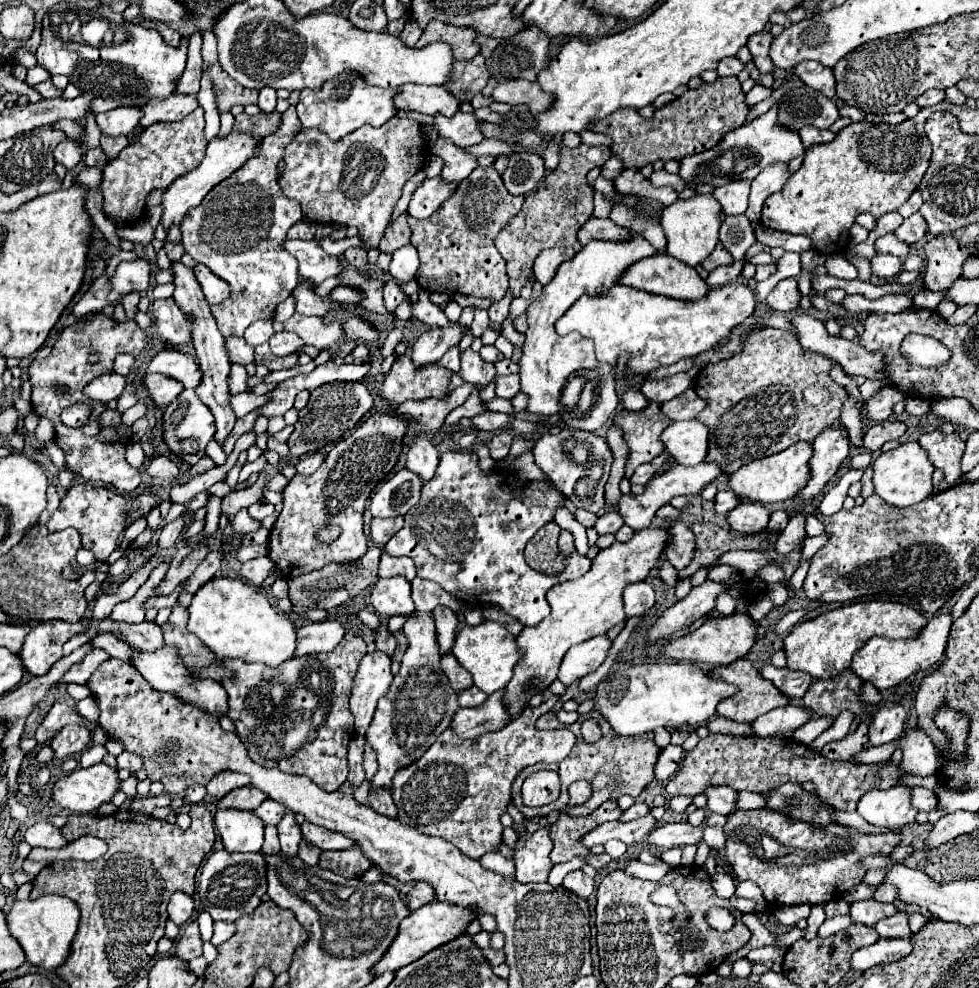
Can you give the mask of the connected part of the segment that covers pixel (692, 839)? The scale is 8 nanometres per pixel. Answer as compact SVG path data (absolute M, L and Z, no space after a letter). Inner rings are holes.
M689 822L663 824L663 826L657 826L653 832L649 832L649 836L645 840L661 850L683 848L687 844L699 844L703 840L703 828L693 826Z

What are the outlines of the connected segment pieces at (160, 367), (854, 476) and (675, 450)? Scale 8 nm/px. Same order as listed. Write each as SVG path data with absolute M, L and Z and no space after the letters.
M177 350L159 352L147 368L147 374L153 374L153 372L173 376L185 388L197 388L201 378L203 378L201 366L195 362L195 356L183 354L183 352L177 352Z
M849 470L847 474L839 480L839 484L833 486L833 488L823 496L823 500L821 500L821 504L819 504L821 514L825 514L825 516L837 514L837 512L843 508L843 500L845 500L845 494L847 494L847 490L849 490L849 484L860 481L862 476L863 470Z
M699 420L689 422L671 422L661 432L661 442L665 450L675 458L677 464L695 466L705 460L709 430Z

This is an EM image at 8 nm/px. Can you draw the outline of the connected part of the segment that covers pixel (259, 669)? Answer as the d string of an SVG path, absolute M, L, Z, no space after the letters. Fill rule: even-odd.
M347 632L333 652L291 658L277 668L265 668L263 664L251 664L243 660L223 661L223 665L237 672L237 680L225 680L225 690L229 694L227 716L233 720L235 732L245 744L251 760L265 768L277 768L287 774L307 776L325 792L339 790L347 780L347 746L355 736L349 696L357 666L365 654L365 640L357 634Z

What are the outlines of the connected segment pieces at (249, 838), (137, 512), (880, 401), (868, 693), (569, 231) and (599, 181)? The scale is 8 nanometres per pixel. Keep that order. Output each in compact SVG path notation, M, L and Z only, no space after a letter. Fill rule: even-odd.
M217 810L215 826L229 852L259 852L263 846L263 822L251 810Z
M83 482L67 490L67 494L61 498L59 508L49 516L47 528L51 532L63 528L75 528L81 534L83 548L89 548L97 560L105 560L115 550L117 540L125 528L125 520L127 518L137 520L139 516L147 516L155 506L157 506L157 496L153 488L145 488L143 492L137 492L133 496L119 496L107 488Z
M893 386L889 388L881 388L875 396L871 396L869 400L863 402L863 410L865 410L865 418L873 420L873 422L885 422L891 416L891 408L895 402L903 400L905 394Z
M863 684L861 686L861 702L865 704L879 704L883 700L881 692L877 692L877 688L873 688L873 684Z
M561 144L559 166L525 196L519 214L513 216L497 234L495 248L507 262L507 276L513 298L517 298L521 288L527 284L533 262L541 250L553 246L573 246L577 242L579 226L583 226L593 216L593 188L587 184L587 172L595 166L603 166L609 156L611 150L607 146L579 144L577 148L567 148ZM569 200L577 200L577 208L569 208Z
M601 175L594 181L593 188L609 199L614 198L617 194L613 181L605 179Z

